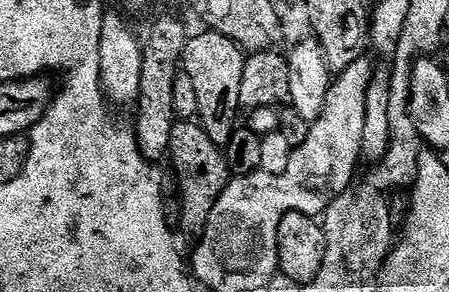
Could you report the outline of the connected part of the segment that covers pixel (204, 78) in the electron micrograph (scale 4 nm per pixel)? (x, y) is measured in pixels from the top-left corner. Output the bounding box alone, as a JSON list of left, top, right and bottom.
[182,29,246,124]

